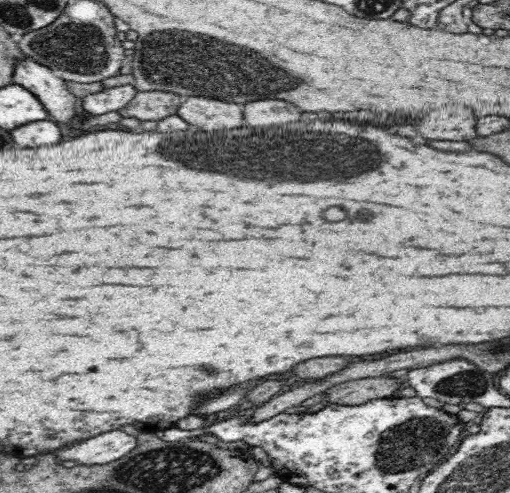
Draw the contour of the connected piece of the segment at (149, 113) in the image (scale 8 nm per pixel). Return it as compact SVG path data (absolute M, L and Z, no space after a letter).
M170 91L138 92L122 109L120 114L140 121L160 121L178 114L185 97Z

